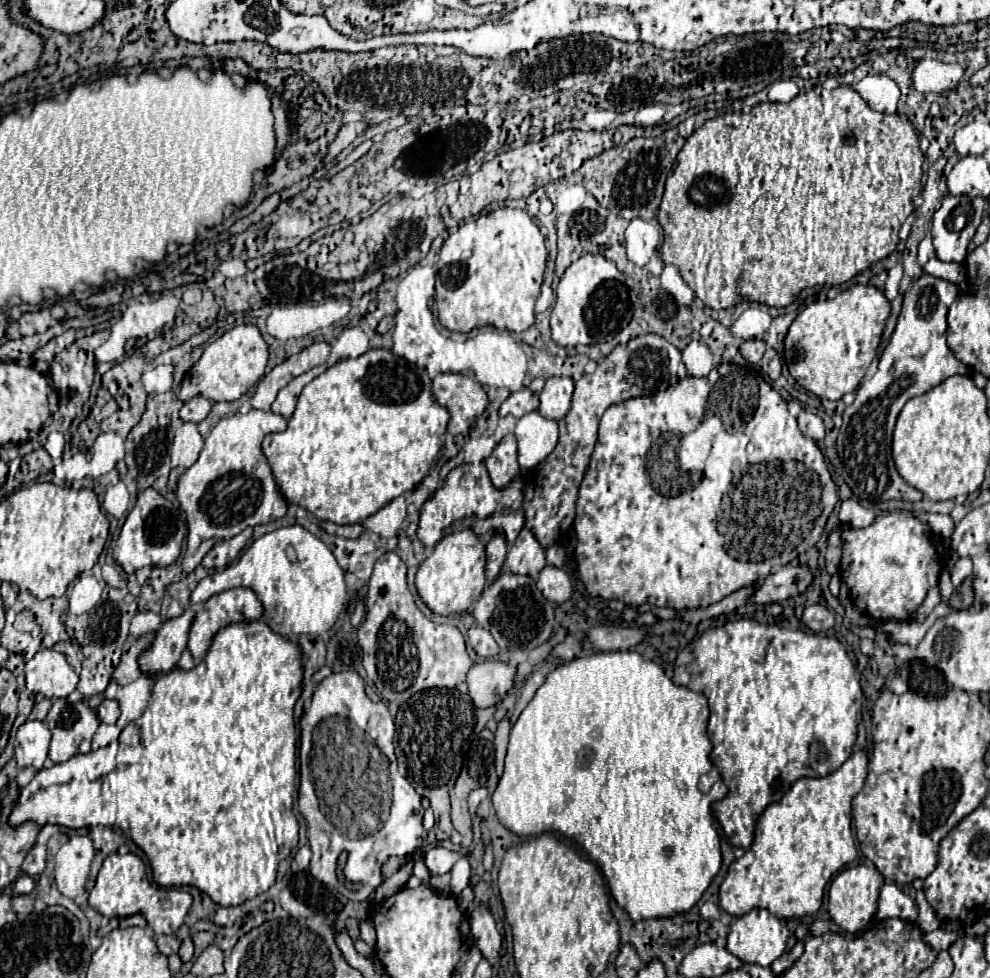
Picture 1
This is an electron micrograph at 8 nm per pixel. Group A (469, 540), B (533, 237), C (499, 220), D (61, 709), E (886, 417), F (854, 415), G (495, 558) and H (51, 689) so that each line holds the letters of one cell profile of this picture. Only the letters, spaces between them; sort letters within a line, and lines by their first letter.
A
B C
D
E F
G
H

